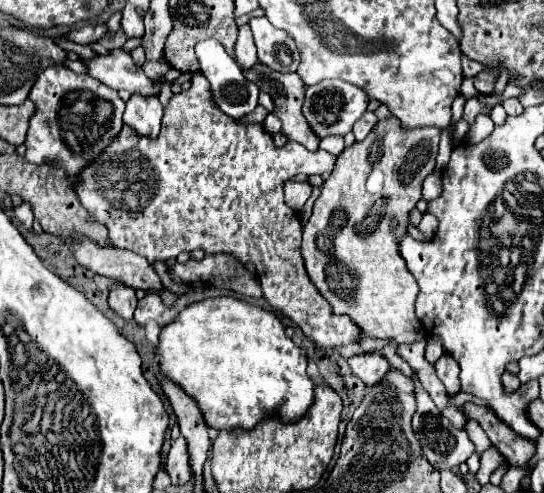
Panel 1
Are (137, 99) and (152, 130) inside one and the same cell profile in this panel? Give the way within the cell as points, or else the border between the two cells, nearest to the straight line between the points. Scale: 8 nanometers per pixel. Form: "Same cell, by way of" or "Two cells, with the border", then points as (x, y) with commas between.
Same cell, by way of (155, 129)

